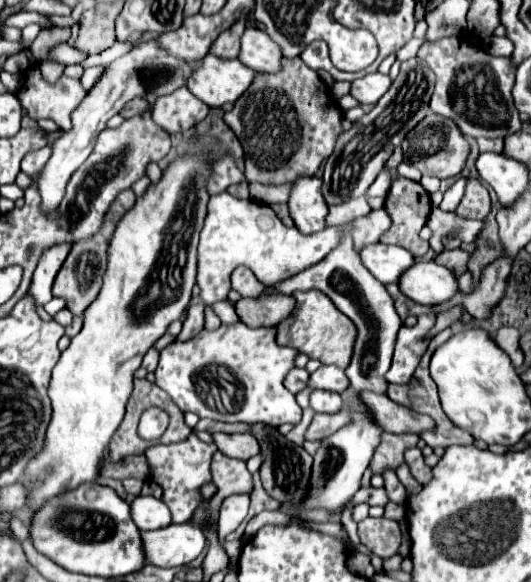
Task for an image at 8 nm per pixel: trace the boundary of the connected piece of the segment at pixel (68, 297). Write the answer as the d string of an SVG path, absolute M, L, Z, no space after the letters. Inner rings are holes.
M126 190L124 194L120 194L120 198L116 198L116 202L112 202L112 210L108 212L108 218L104 220L104 230L100 230L100 234L96 234L96 238L90 238L88 242L76 242L76 246L72 246L66 262L62 264L54 286L52 286L52 294L58 298L66 300L66 308L74 314L80 316L86 306L96 300L100 288L102 288L102 276L106 272L106 264L108 264L108 246L110 240L114 236L114 230L118 226L118 220L122 220L122 216L132 208L132 204L136 202L136 196L132 190Z

